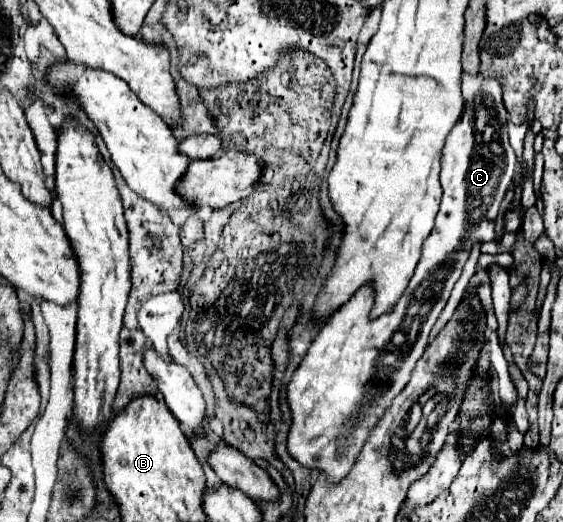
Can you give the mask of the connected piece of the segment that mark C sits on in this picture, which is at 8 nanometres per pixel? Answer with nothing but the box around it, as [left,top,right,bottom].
[287,75,529,483]

